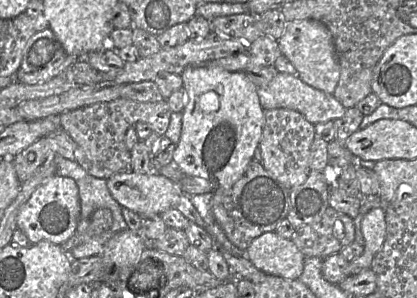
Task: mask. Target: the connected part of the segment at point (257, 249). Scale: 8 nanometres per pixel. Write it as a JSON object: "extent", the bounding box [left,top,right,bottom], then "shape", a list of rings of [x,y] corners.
{"extent":[247,231,306,279],"shape":[[[275,231],[255,238],[247,254],[258,270],[286,279],[299,279],[306,259],[291,239],[282,238]]]}

